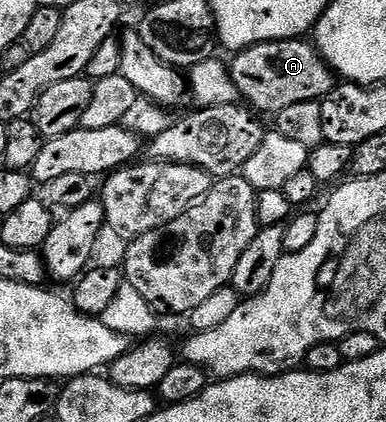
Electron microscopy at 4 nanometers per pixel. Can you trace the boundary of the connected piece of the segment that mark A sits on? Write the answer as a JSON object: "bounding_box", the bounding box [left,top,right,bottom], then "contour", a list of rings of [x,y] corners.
{"bounding_box":[229,39,336,115],"contour":[[[295,39],[293,41],[262,41],[258,45],[250,45],[247,49],[239,49],[233,54],[234,62],[229,62],[230,77],[234,80],[234,86],[238,89],[239,98],[251,110],[259,114],[277,115],[284,111],[291,103],[308,103],[309,101],[321,101],[334,90],[336,74],[330,68],[322,54],[309,40]]]}

